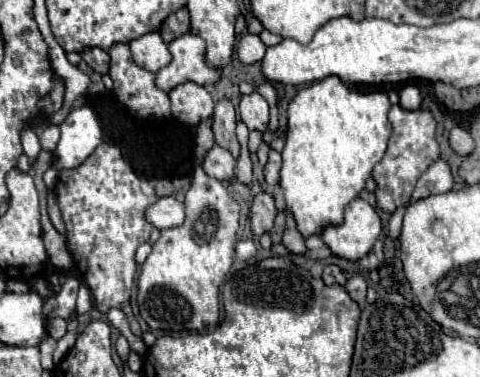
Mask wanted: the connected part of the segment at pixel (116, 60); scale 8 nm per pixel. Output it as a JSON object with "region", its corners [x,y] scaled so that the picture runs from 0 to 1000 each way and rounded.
{"region":[[[240,117],[231,133],[227,133],[227,149],[231,149],[231,180],[227,180],[227,196],[235,207],[235,244],[248,265],[252,281],[265,286],[269,302],[277,302],[281,313],[352,313],[356,297],[352,297],[352,249],[344,249],[340,239],[331,239],[323,228],[323,196],[285,175],[273,154],[273,133],[265,117]]]}

